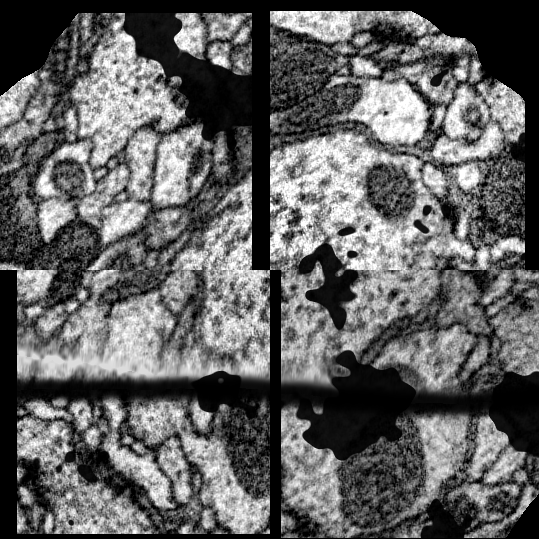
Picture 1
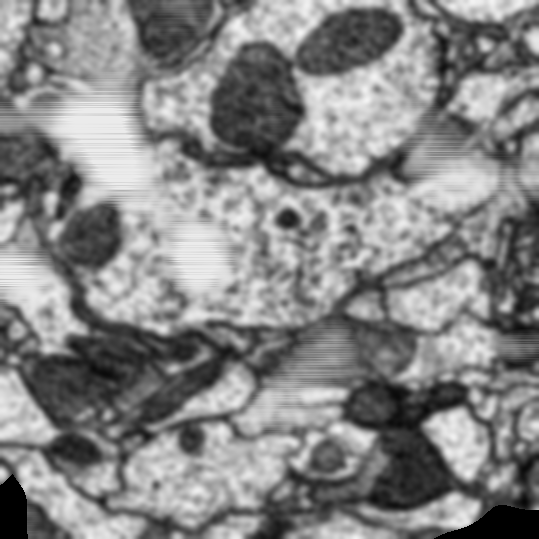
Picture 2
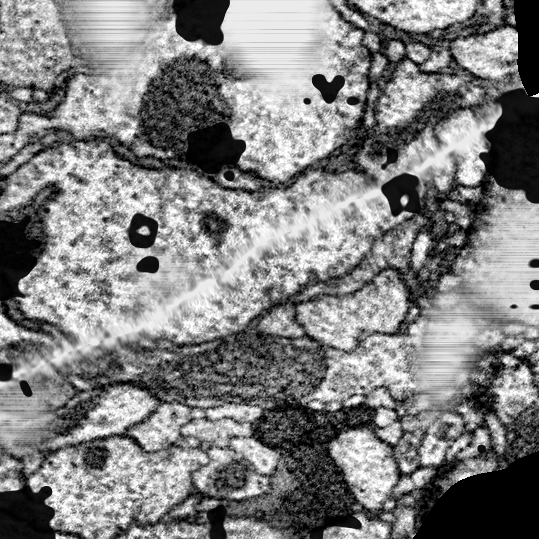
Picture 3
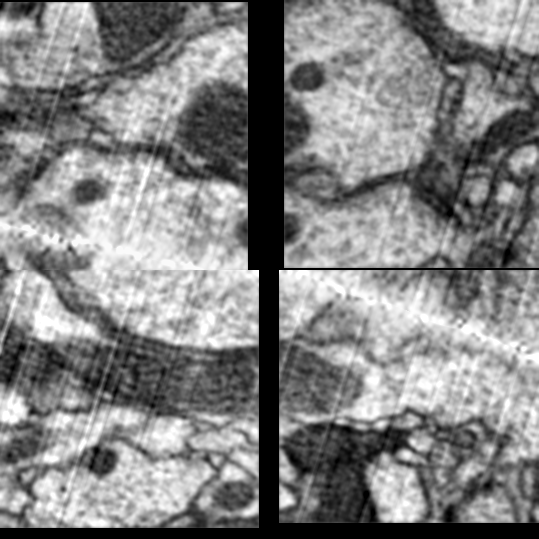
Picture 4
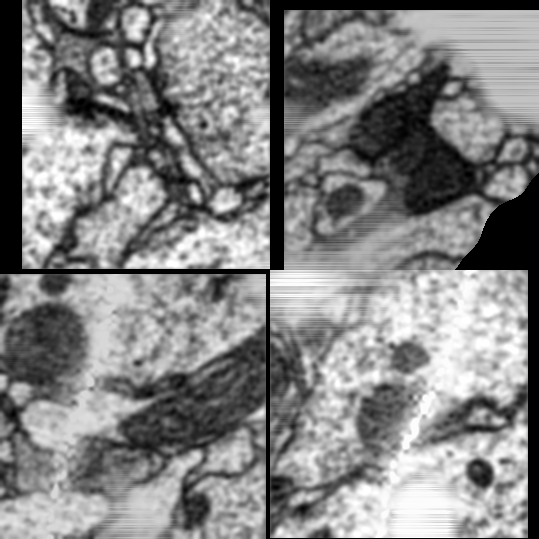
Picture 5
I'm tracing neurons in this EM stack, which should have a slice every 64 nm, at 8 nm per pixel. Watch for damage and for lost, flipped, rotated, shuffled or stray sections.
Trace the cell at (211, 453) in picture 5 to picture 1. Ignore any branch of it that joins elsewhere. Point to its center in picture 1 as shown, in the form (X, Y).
(140, 153)

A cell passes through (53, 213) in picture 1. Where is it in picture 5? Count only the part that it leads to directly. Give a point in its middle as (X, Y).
(346, 161)

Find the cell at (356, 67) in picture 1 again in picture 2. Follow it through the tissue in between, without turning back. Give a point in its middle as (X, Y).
(17, 331)

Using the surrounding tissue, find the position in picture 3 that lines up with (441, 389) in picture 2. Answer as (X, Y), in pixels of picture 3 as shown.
(349, 410)

